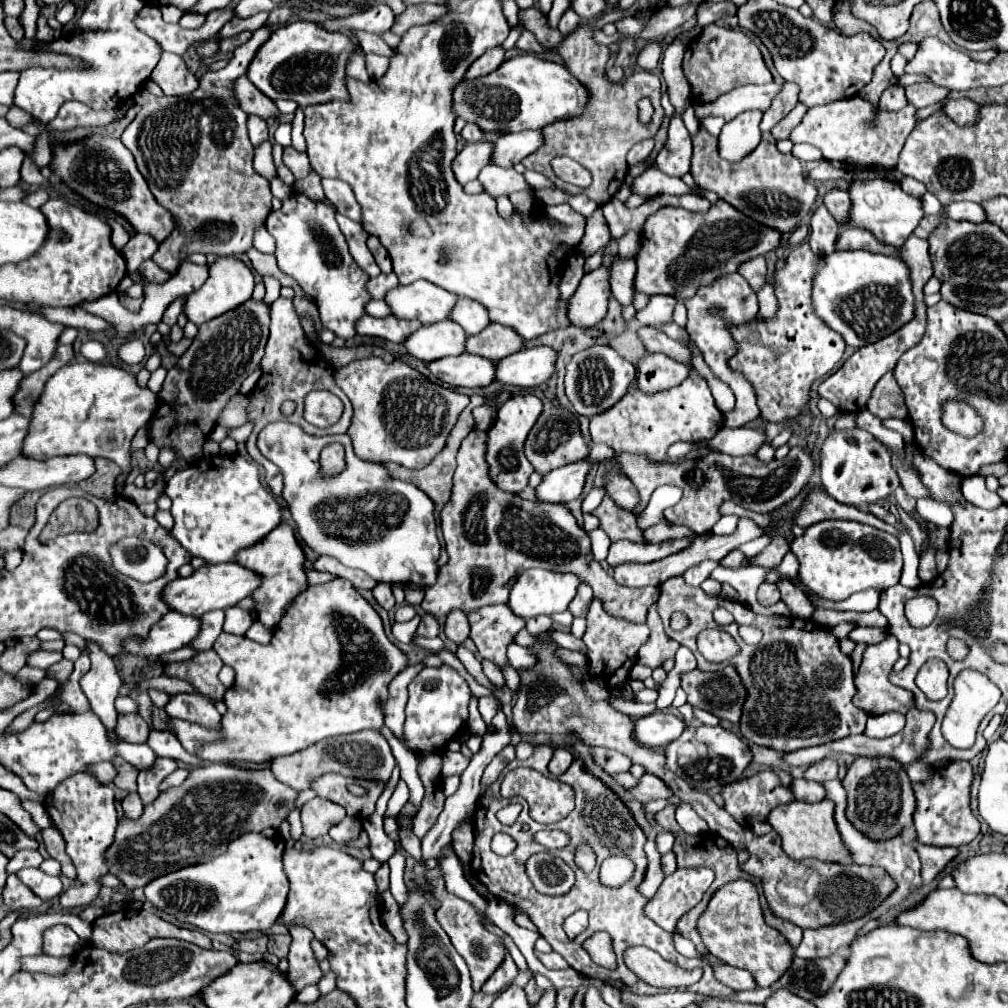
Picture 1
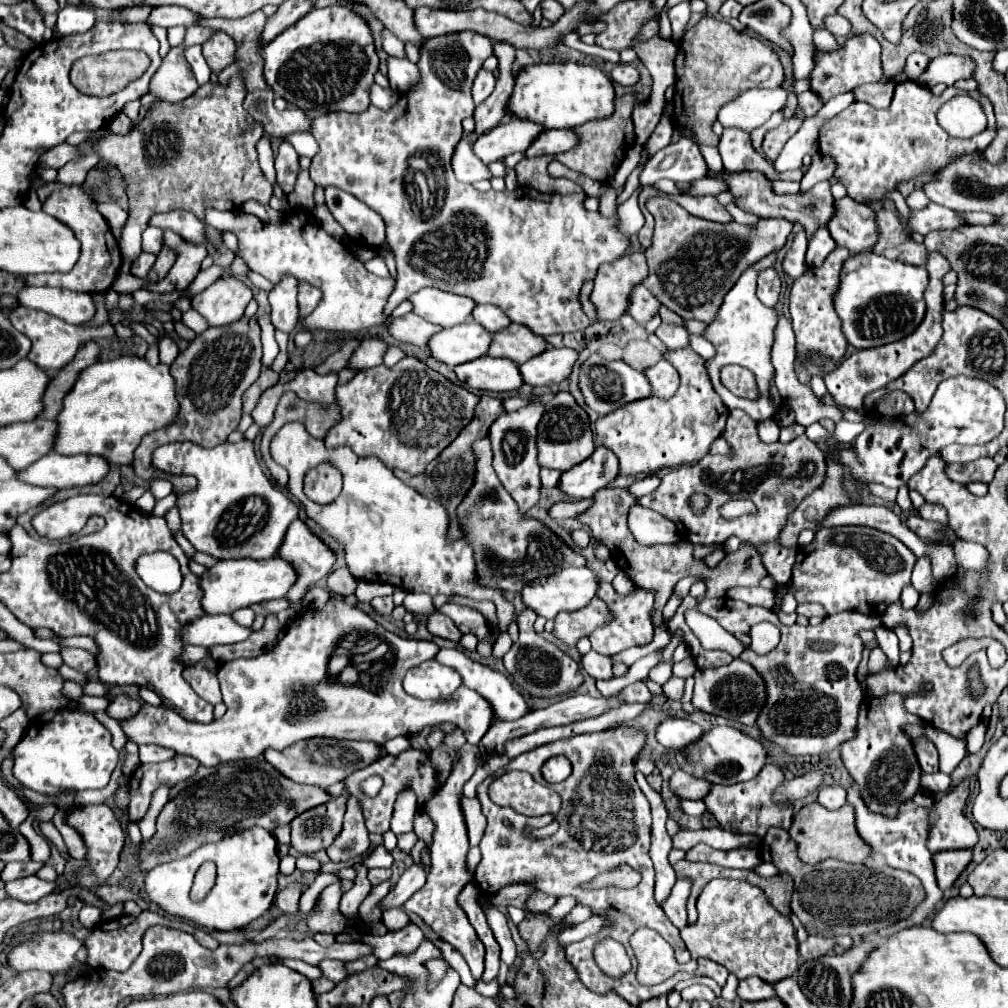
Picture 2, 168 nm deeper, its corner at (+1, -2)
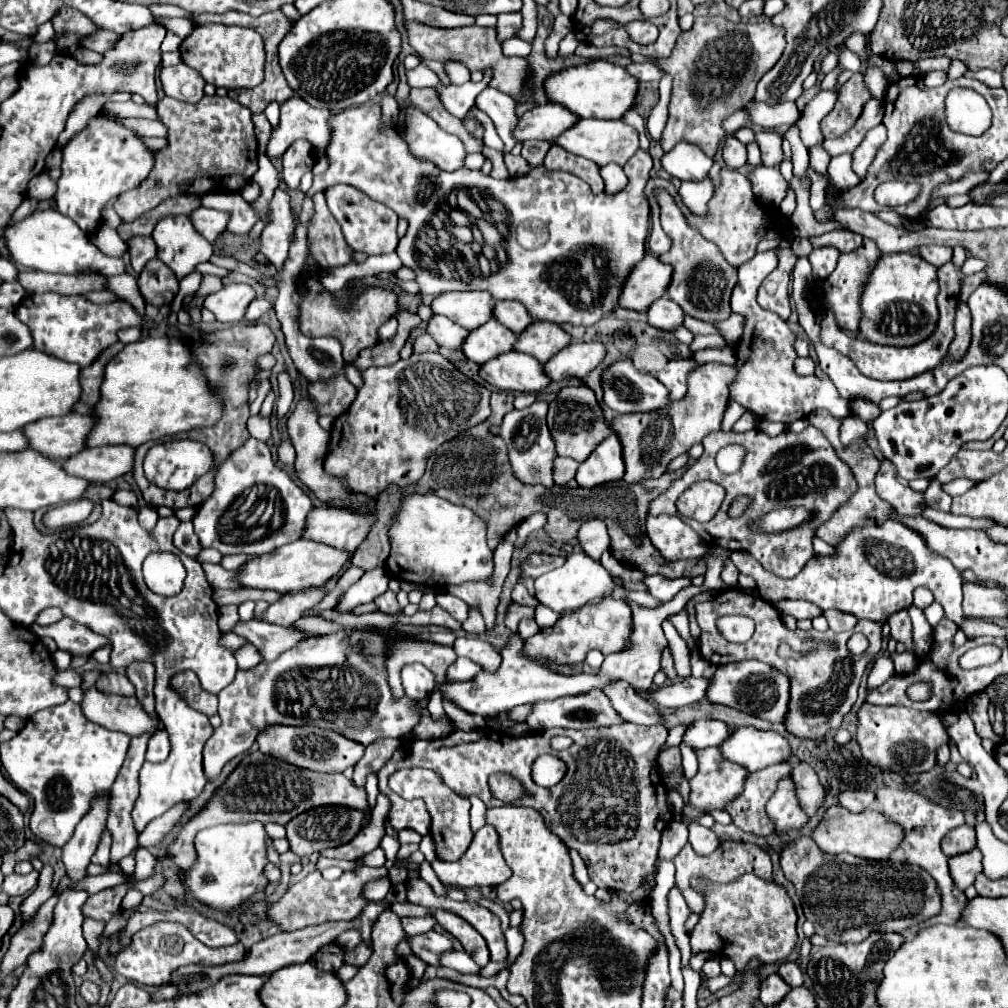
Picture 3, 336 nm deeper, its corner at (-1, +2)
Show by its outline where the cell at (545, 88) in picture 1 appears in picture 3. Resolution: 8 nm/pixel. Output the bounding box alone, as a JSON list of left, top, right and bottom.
[544,59,638,119]

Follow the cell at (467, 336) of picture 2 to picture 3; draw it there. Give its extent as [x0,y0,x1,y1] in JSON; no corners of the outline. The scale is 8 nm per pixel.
[460,319,516,365]

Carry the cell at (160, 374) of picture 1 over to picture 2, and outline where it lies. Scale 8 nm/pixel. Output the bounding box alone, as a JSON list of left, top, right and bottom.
[160,335,180,365]

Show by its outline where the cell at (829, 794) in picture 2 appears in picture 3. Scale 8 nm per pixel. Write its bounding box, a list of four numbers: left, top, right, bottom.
[838,789,874,813]

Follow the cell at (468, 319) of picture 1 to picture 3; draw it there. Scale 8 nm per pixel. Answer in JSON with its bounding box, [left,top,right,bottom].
[494,301,534,333]

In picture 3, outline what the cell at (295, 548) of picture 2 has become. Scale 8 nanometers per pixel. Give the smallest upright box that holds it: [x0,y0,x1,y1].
[302,509,374,553]

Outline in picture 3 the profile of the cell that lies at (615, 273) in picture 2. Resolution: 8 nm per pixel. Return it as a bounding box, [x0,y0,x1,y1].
[618,255,672,311]

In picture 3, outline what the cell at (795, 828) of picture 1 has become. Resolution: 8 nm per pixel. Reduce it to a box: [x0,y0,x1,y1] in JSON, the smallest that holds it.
[812,805,902,859]

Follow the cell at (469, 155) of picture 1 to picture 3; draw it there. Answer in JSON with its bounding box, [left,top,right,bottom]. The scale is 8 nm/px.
[514,103,578,143]

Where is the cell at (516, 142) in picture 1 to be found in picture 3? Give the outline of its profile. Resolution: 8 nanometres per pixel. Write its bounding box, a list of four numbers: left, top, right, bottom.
[554,119,640,167]

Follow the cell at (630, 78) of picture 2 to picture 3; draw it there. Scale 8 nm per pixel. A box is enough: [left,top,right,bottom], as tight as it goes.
[626,61,662,81]

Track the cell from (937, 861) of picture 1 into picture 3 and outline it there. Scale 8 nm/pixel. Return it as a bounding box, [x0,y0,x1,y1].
[948,849,982,889]

